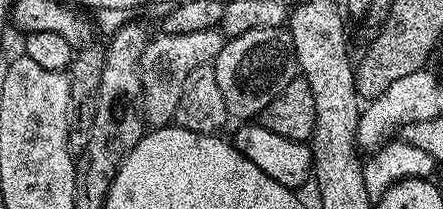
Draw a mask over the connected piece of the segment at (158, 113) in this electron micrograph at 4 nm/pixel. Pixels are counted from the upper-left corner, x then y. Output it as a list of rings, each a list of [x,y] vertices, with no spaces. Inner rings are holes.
[[[220,27],[208,28],[207,30],[195,30],[195,34],[160,35],[161,36],[154,35],[149,43],[145,45],[143,58],[141,59],[141,94],[143,97],[143,108],[146,113],[153,112],[153,120],[151,116],[153,128],[166,127],[166,125],[173,120],[175,106],[179,106],[179,94],[183,94],[183,82],[187,82],[187,74],[191,74],[191,70],[195,70],[195,66],[216,60],[219,50],[223,50],[227,39]]]

